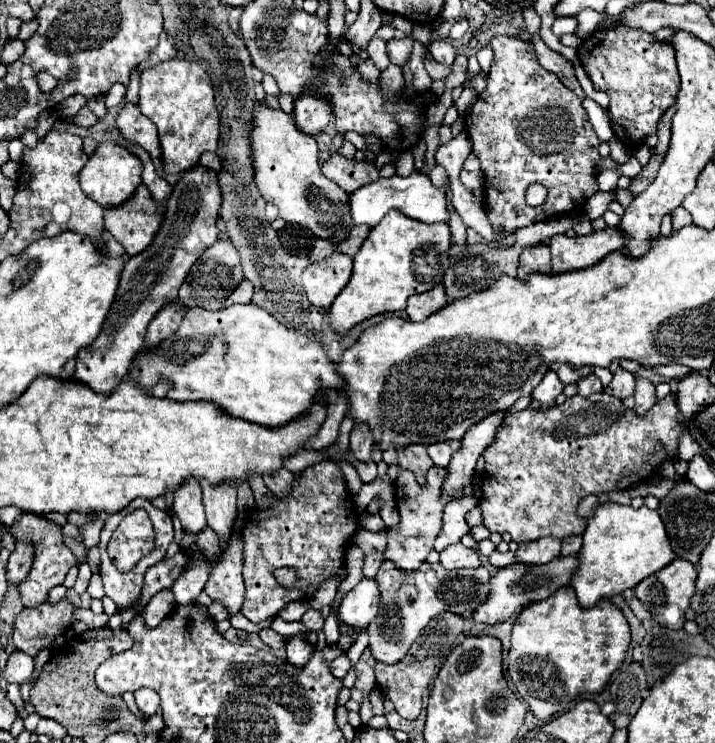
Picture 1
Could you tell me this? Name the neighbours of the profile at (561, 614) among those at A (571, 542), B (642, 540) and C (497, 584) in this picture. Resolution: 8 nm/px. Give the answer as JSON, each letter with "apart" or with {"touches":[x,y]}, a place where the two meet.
{"A":"apart","B":{"touches":[582,605]},"C":{"touches":[543,599]}}

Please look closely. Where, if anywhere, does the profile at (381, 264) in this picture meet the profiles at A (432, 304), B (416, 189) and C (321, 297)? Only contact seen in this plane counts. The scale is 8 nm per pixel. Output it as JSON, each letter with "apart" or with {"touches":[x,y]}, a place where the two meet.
{"A":{"touches":[420,293]},"B":{"touches":[408,217]},"C":{"touches":[345,286]}}

